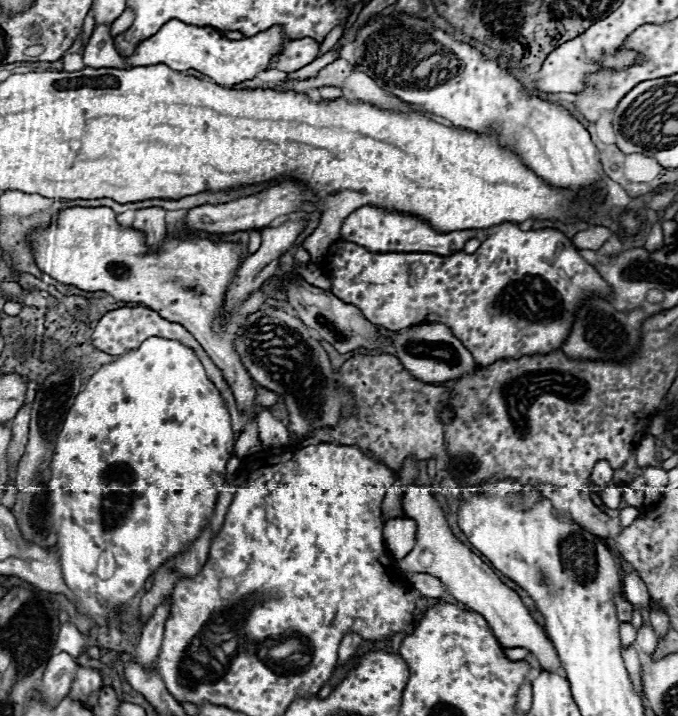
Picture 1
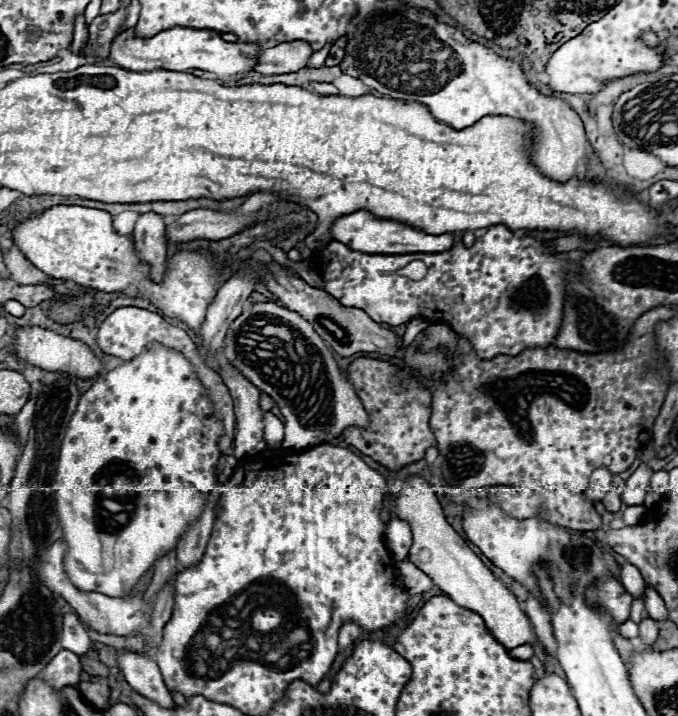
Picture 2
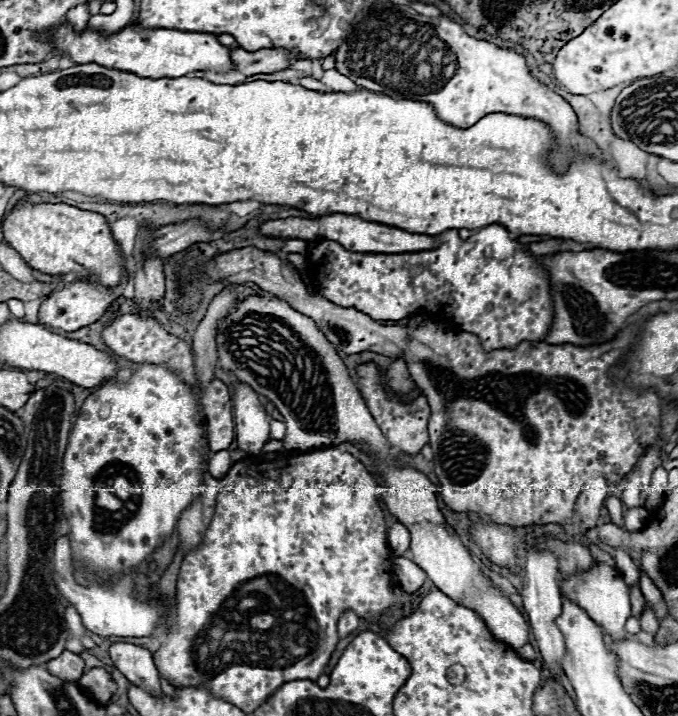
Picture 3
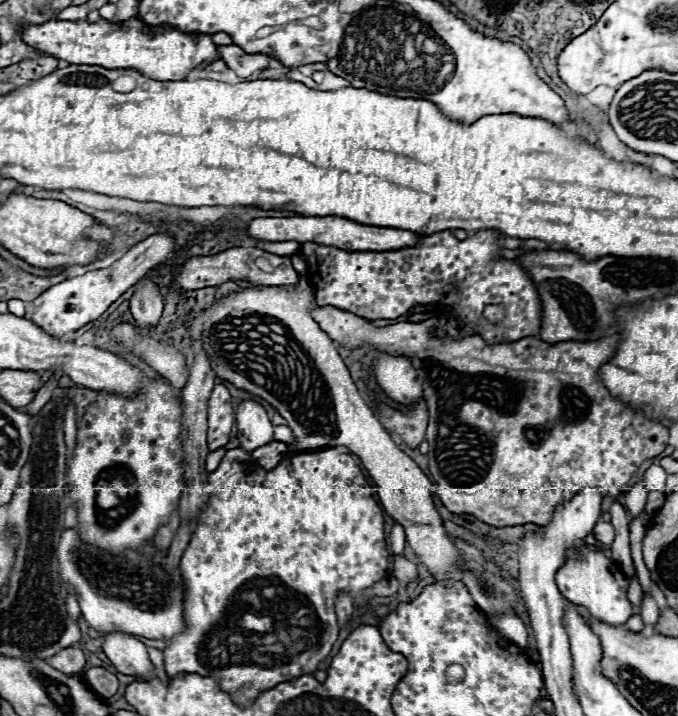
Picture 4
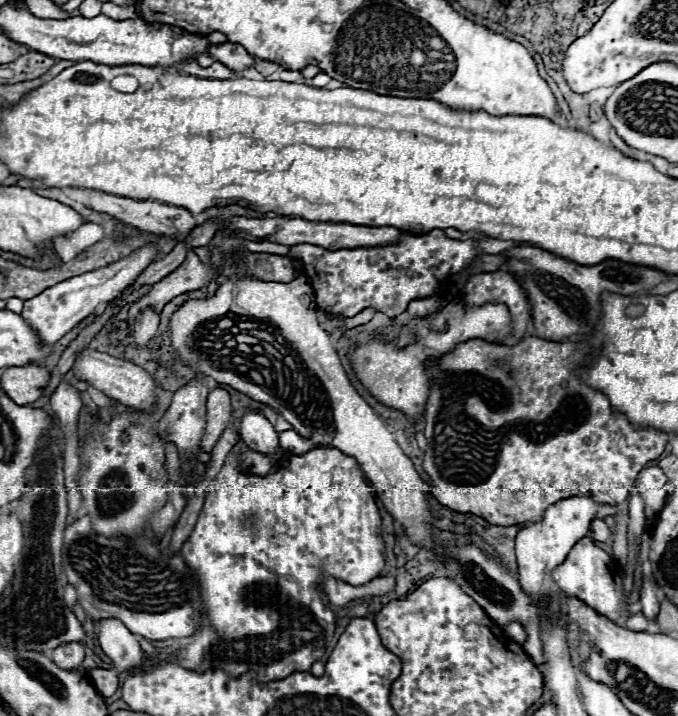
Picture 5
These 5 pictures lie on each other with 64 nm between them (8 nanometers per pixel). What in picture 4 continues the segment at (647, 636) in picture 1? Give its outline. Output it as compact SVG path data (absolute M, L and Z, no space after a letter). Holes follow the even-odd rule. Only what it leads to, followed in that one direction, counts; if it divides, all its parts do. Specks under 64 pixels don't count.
M650 592L644 594L644 600L642 600L642 612L640 612L644 624L656 624L658 622L658 606L652 598Z

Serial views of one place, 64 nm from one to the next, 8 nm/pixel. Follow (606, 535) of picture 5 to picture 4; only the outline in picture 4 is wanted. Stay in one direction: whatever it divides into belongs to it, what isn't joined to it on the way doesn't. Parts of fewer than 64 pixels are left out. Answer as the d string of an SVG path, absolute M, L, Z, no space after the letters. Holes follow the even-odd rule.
M598 522L598 524L594 526L592 534L594 534L594 538L600 540L602 544L612 544L612 540L614 540L614 528L612 528L612 524L608 524L608 522Z

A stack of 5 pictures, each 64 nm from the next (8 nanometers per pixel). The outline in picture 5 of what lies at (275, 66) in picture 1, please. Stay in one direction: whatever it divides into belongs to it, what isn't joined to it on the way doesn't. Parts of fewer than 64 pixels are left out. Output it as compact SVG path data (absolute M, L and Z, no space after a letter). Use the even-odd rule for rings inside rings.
M210 44L206 48L206 52L216 60L216 62L222 62L224 66L232 68L234 72L242 72L246 68L252 68L254 64L254 58L240 46L240 44Z

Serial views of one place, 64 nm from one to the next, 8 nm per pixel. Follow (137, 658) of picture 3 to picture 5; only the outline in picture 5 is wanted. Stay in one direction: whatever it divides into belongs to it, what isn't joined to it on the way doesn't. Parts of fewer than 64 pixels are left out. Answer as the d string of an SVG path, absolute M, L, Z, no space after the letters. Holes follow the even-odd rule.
M116 618L94 620L94 628L100 648L106 652L106 656L112 658L112 664L118 672L128 672L144 664L144 654L136 636L126 630L122 622Z

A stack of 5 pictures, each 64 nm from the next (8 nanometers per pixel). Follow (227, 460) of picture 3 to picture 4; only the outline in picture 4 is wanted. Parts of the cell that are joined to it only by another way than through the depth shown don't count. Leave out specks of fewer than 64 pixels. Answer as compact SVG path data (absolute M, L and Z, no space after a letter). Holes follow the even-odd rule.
M220 448L214 452L210 452L206 457L206 469L209 473L214 472L220 465L226 449Z

